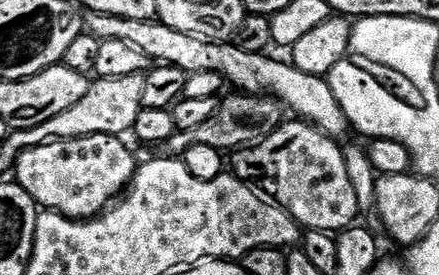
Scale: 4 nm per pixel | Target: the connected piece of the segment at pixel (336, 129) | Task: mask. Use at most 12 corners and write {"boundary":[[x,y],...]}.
{"boundary":[[157,19],[113,22],[151,62],[218,73],[329,137],[348,122],[326,77]]}

